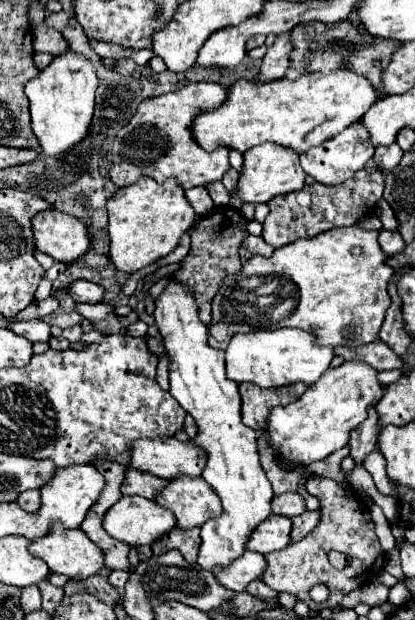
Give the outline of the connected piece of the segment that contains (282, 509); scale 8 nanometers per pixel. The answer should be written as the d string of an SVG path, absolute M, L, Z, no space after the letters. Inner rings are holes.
M281 493L281 495L273 495L271 499L271 511L275 515L283 515L283 517L295 517L301 515L305 511L305 501L299 493Z

